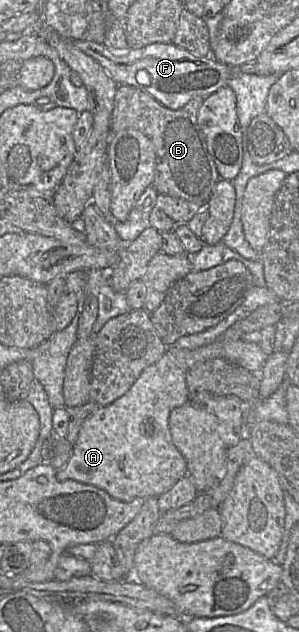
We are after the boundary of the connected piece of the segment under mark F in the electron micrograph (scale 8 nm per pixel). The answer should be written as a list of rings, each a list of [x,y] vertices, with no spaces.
[[[60,39],[94,58],[117,84],[138,87],[173,110],[184,107],[192,99],[208,97],[219,88],[227,86],[232,77],[241,73],[240,66],[222,64],[213,56],[195,56],[173,43],[153,43],[138,49],[109,49],[103,43]]]

